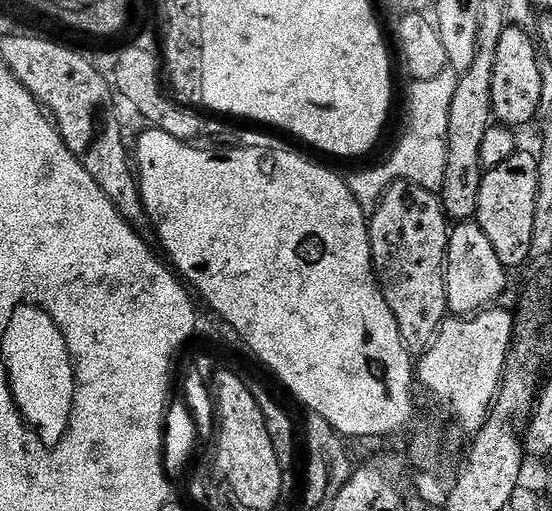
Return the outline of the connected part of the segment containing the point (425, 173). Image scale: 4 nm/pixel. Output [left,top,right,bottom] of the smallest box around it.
[348,67,460,211]

